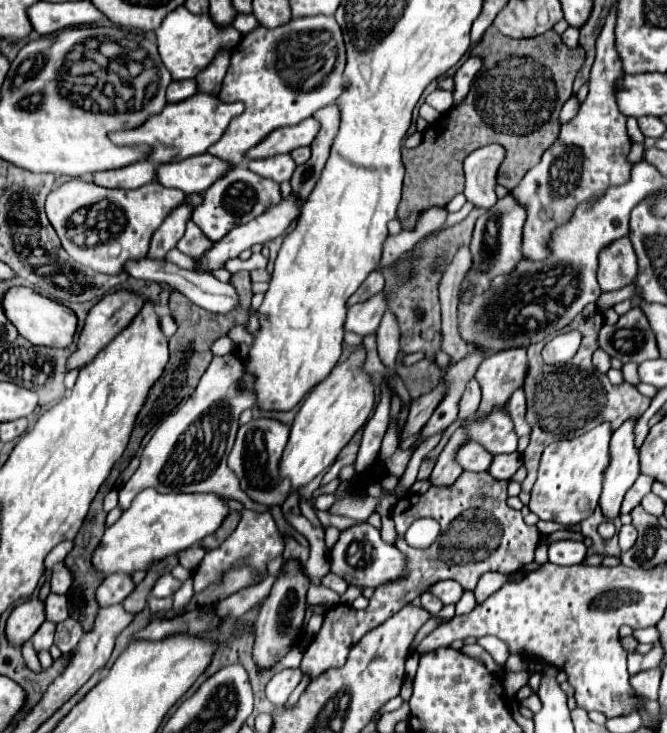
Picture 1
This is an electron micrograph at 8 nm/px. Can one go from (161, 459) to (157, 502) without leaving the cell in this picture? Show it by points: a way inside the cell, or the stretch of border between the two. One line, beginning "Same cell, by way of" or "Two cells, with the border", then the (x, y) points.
Two cells, with the border (123, 510), (127, 510), (131, 506), (133, 499), (141, 491), (148, 488), (155, 488), (159, 493), (164, 494), (214, 493), (223, 499)

